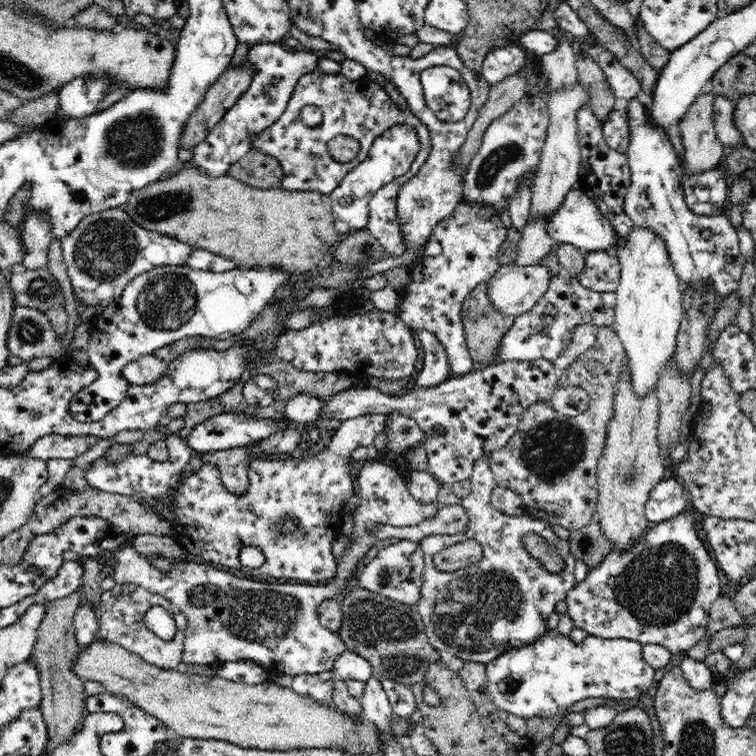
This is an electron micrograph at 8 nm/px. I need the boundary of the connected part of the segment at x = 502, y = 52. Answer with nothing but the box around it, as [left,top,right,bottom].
[481,46,526,86]

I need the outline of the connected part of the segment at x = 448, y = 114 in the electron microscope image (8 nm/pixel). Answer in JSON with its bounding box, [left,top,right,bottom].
[420,66,471,122]

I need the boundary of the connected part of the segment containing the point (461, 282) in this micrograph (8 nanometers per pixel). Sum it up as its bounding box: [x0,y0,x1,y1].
[397,200,508,376]

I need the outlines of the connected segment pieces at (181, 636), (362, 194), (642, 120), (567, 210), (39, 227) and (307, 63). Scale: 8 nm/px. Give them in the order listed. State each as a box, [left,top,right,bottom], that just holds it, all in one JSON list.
[[96,583,187,670],[329,124,420,230],[624,99,747,301],[546,187,626,253],[19,212,52,270],[191,43,321,176]]

